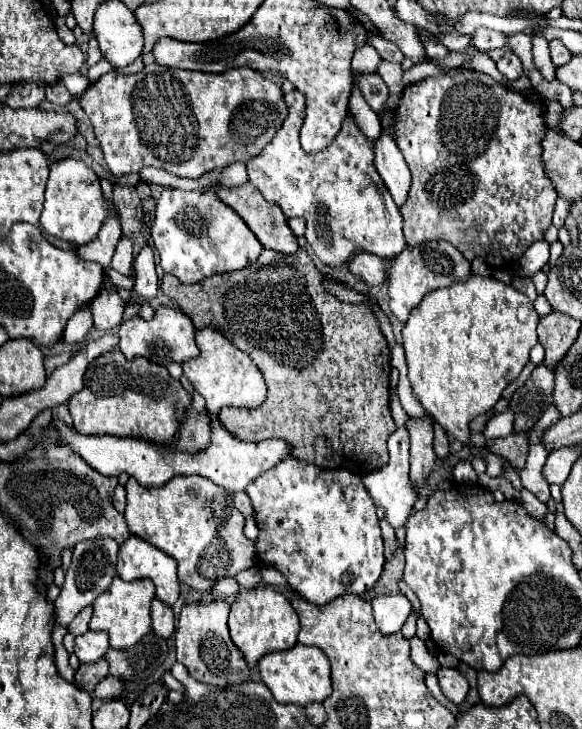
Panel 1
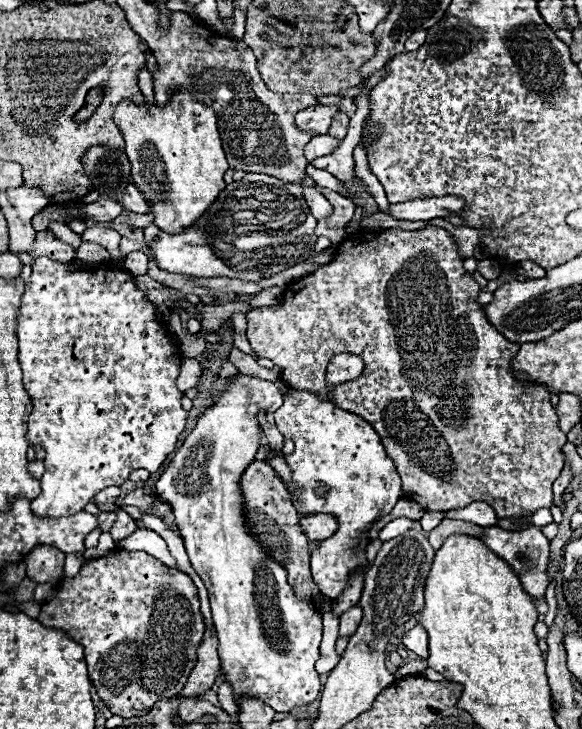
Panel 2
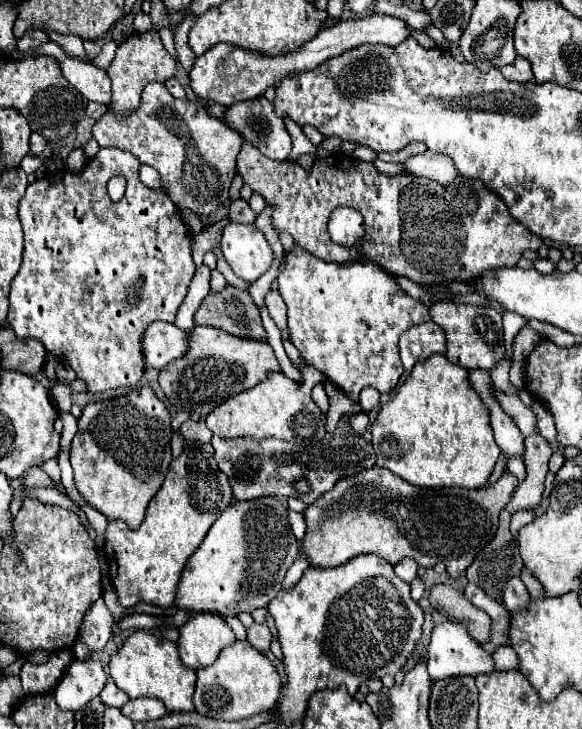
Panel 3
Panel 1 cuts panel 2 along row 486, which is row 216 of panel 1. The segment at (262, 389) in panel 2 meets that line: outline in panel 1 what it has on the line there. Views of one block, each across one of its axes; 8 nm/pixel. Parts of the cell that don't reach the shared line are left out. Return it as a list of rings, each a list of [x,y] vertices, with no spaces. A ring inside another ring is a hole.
[[[164,188],[156,202],[156,220],[152,224],[152,240],[160,254],[164,272],[174,274],[184,284],[196,284],[214,274],[242,270],[262,252],[262,244],[246,222],[218,200],[214,190],[178,190]]]

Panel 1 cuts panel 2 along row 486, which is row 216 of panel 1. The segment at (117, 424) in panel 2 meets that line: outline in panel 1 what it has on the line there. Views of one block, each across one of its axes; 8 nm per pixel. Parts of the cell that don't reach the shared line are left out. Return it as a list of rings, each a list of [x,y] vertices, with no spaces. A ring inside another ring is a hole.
[[[64,158],[50,164],[50,176],[46,182],[44,196],[44,210],[40,218],[44,230],[50,236],[76,242],[78,246],[94,240],[102,222],[108,216],[108,206],[100,190],[100,178],[90,166],[76,158]]]

